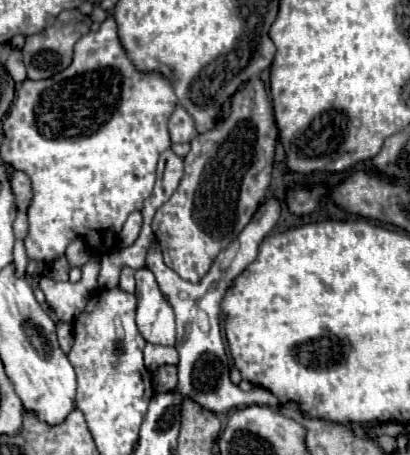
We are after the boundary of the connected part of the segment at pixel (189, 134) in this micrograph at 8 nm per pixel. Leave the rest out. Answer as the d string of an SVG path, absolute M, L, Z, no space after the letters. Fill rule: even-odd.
M177 106L169 118L169 134L171 142L191 142L197 136L193 120L185 110L181 110L181 106Z

